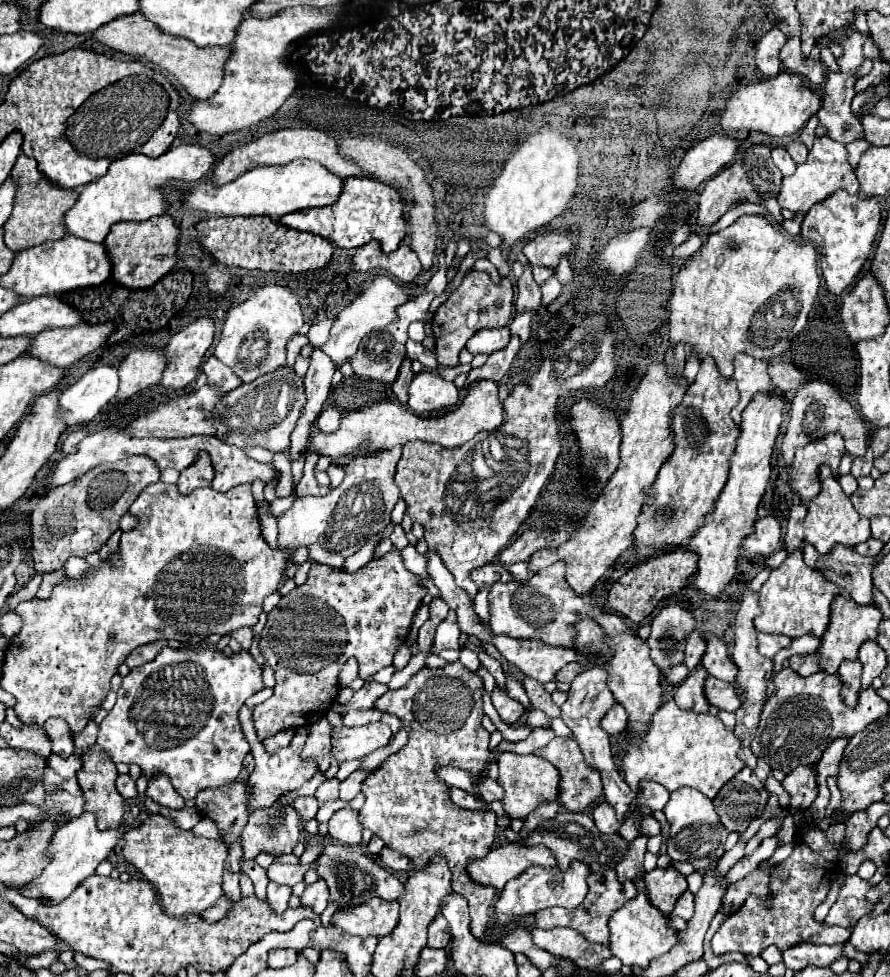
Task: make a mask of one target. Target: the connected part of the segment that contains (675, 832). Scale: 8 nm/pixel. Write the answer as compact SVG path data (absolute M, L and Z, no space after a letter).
M683 786L675 792L671 792L669 802L663 808L663 814L671 826L671 834L667 838L667 854L677 862L689 862L695 868L701 868L703 862L707 866L713 866L723 856L723 846L727 840L727 830L719 822L719 816L715 814L713 802L707 800L699 790Z

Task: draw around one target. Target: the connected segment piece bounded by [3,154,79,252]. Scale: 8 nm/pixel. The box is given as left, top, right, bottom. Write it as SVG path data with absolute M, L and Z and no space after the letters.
M19 154L13 170L11 180L17 186L13 214L5 222L5 244L11 252L19 252L23 248L37 246L47 240L59 240L65 236L63 230L63 214L69 210L69 206L75 204L75 198L79 196L77 190L65 190L55 184L51 184L47 178L43 178L37 170L37 162Z

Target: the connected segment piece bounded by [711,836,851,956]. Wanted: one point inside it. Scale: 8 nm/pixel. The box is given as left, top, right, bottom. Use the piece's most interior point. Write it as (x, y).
(798, 885)

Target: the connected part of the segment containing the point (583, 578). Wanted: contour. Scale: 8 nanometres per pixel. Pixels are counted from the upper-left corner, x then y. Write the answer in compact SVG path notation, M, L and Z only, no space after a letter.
M655 360L647 366L645 376L641 376L633 388L629 406L621 418L621 464L601 490L597 502L591 506L583 528L577 530L565 544L553 548L553 560L567 562L567 584L575 590L575 594L591 592L597 578L601 578L619 554L631 546L633 530L637 528L637 518L641 516L643 506L653 504L653 496L647 494L647 488L653 486L661 464L673 450L671 416L675 406L683 400L687 386L683 372L669 376L667 362Z

